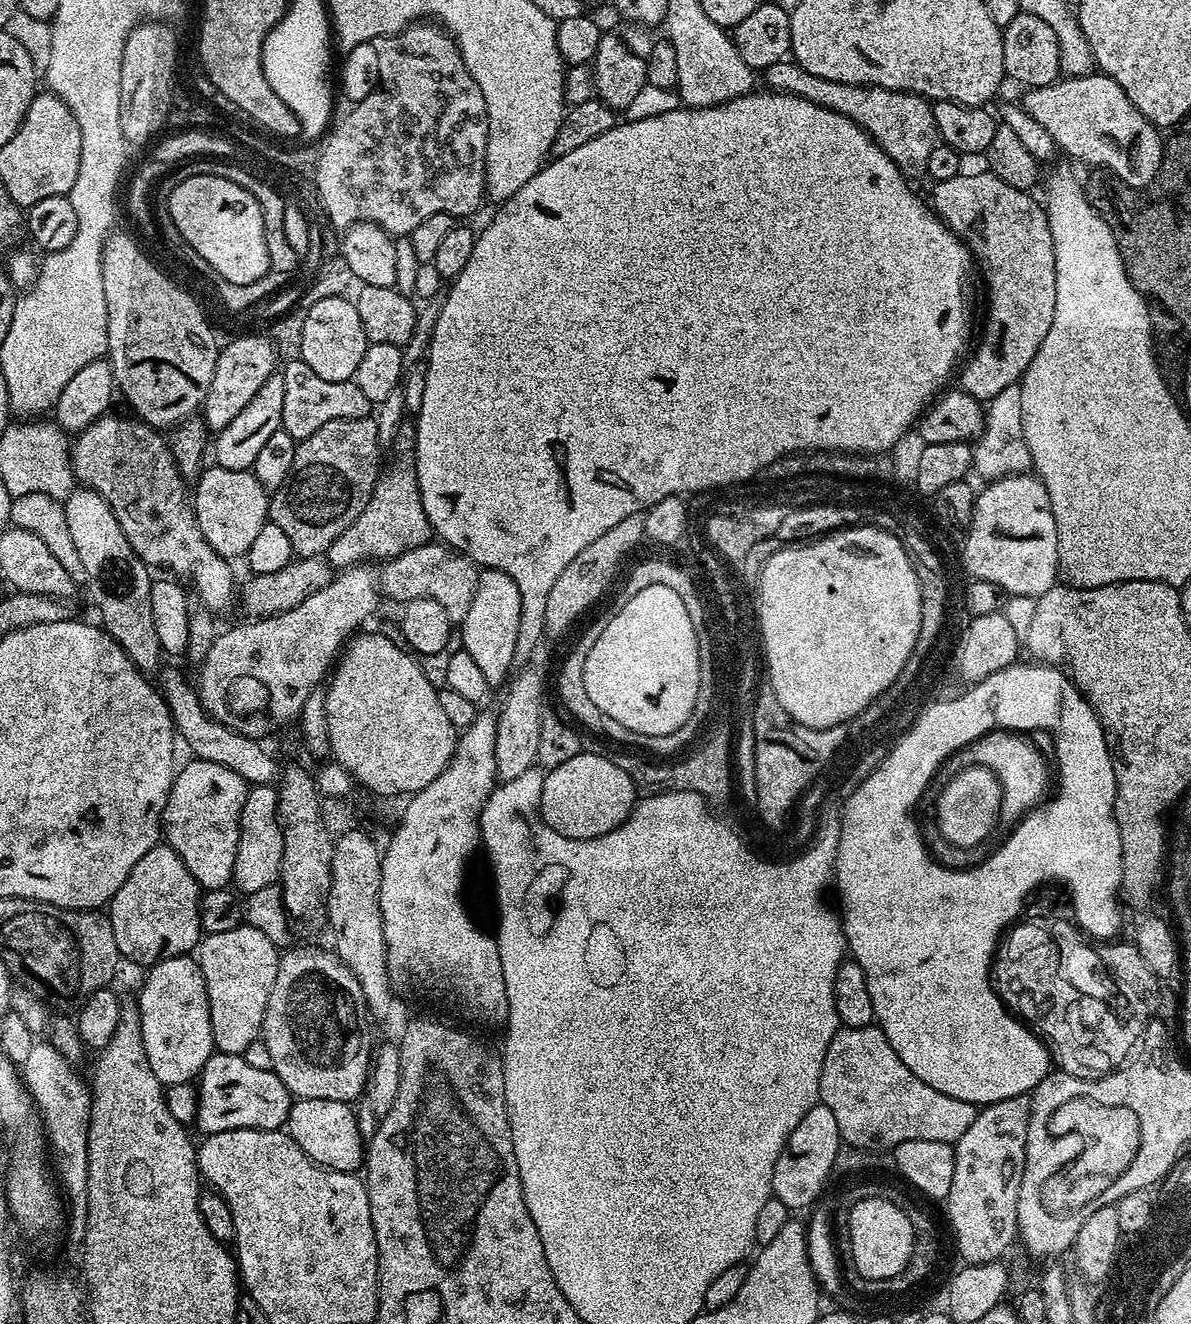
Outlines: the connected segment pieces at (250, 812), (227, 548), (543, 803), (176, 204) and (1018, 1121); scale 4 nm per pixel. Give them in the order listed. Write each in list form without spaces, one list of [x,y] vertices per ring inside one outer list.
[[[258,784],[249,787],[240,815],[238,854],[234,858],[231,883],[234,885],[235,891],[240,894],[262,890],[262,886],[270,886],[279,881],[281,866],[282,830],[280,829],[276,788],[272,784]]]
[[[219,466],[205,467],[195,484],[194,511],[202,538],[206,538],[214,551],[229,562],[235,561],[235,556],[247,557],[254,537],[262,531],[264,524],[269,523],[269,489],[258,482],[251,470],[226,470]]]
[[[582,750],[570,762],[547,769],[542,794],[540,795],[540,817],[558,834],[571,840],[589,840],[602,834],[610,834],[628,819],[638,803],[636,783],[616,764],[596,752]]]
[[[224,175],[195,176],[186,178],[176,186],[172,194],[166,197],[168,216],[180,231],[181,240],[185,240],[202,258],[206,258],[208,266],[222,274],[226,282],[258,282],[270,270],[268,267],[268,236],[264,232],[262,210],[258,202],[242,186],[230,182]]]
[[[1028,1096],[1006,1098],[1002,1102],[983,1105],[977,1111],[974,1123],[954,1145],[954,1182],[946,1201],[948,1220],[956,1235],[956,1248],[964,1264],[990,1264],[1001,1259],[1000,1255],[1018,1240],[1018,1190],[1024,1169],[1024,1151],[1028,1141],[1030,1100]]]

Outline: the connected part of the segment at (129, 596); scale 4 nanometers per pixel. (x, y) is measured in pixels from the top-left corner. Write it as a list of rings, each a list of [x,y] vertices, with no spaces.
[[[76,486],[62,501],[66,510],[66,523],[69,526],[70,534],[74,538],[74,547],[78,550],[82,566],[86,569],[86,589],[92,595],[92,600],[96,603],[96,608],[100,611],[99,623],[105,632],[122,646],[122,650],[134,662],[137,670],[145,674],[152,674],[161,667],[162,653],[158,642],[158,633],[154,631],[154,618],[150,610],[150,586],[153,577],[150,573],[149,565],[143,564],[134,554],[126,534],[122,534],[122,526],[118,526],[118,518],[114,518],[114,510],[92,488]]]

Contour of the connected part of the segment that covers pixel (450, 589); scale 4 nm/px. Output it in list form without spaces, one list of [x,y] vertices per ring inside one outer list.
[[[429,542],[414,550],[406,550],[406,554],[393,556],[383,561],[379,569],[380,591],[385,597],[399,602],[407,602],[414,598],[430,598],[446,610],[446,618],[454,626],[460,625],[466,618],[466,610],[470,610],[470,602],[474,602],[474,590],[478,586],[481,569],[461,556],[459,552],[440,542]]]

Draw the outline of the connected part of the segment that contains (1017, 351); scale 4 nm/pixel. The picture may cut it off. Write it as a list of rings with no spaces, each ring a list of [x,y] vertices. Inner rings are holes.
[[[981,170],[981,172],[972,172],[961,174],[954,178],[946,178],[945,180],[937,180],[931,185],[932,200],[930,199],[930,207],[941,220],[947,224],[948,229],[957,236],[958,239],[964,241],[969,253],[974,257],[975,267],[984,275],[984,288],[988,291],[988,309],[984,312],[984,325],[979,325],[978,336],[980,332],[980,341],[967,353],[966,359],[959,365],[958,380],[960,376],[959,391],[970,394],[981,402],[987,402],[994,398],[994,394],[999,394],[1000,391],[1006,390],[1006,386],[1011,384],[1019,384],[1020,378],[1030,366],[1030,362],[1034,360],[1034,354],[1038,354],[1038,346],[1042,346],[1042,341],[1046,338],[1046,334],[1050,330],[1050,326],[1054,322],[1054,302],[1056,301],[1055,294],[1055,266],[1054,266],[1054,241],[1051,238],[1050,225],[1047,221],[1047,214],[1037,200],[1035,195],[1018,190],[1014,186],[1010,186],[1006,182],[1002,182],[1002,178],[998,178],[993,172]]]

